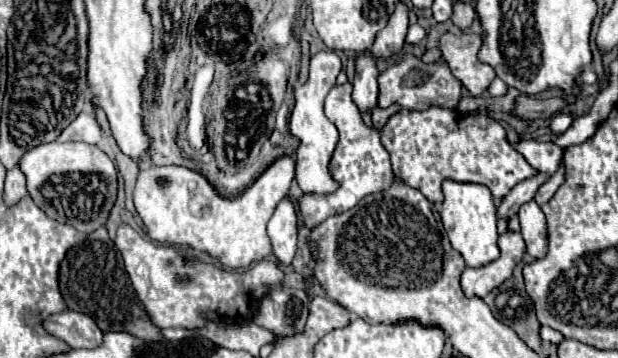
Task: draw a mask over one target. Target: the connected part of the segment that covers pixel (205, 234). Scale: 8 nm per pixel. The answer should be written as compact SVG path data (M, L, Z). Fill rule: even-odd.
M279 157L243 195L235 199L221 197L215 187L197 171L185 167L145 165L137 177L135 209L147 227L147 235L163 245L191 247L217 259L229 269L247 269L271 255L267 237L267 221L275 213L279 201L289 193L295 177L295 161Z

